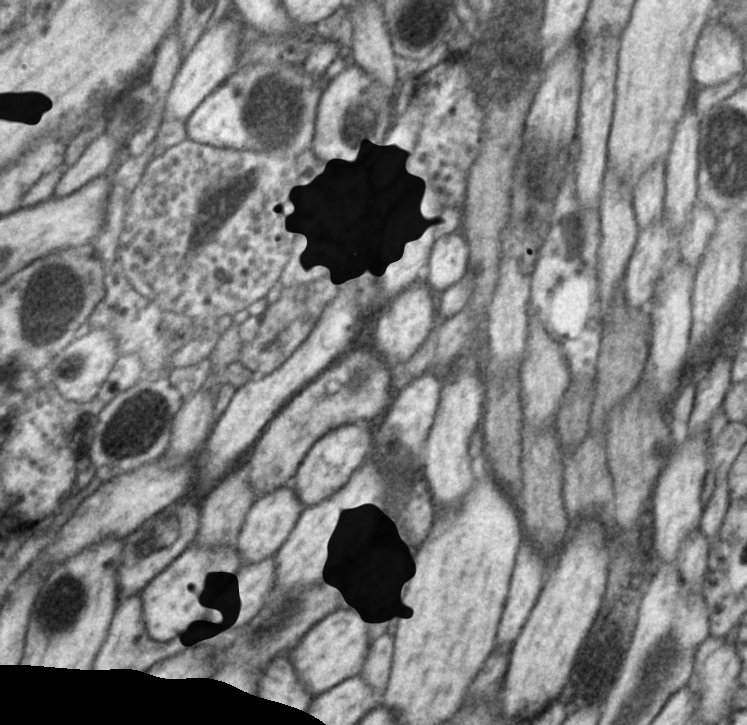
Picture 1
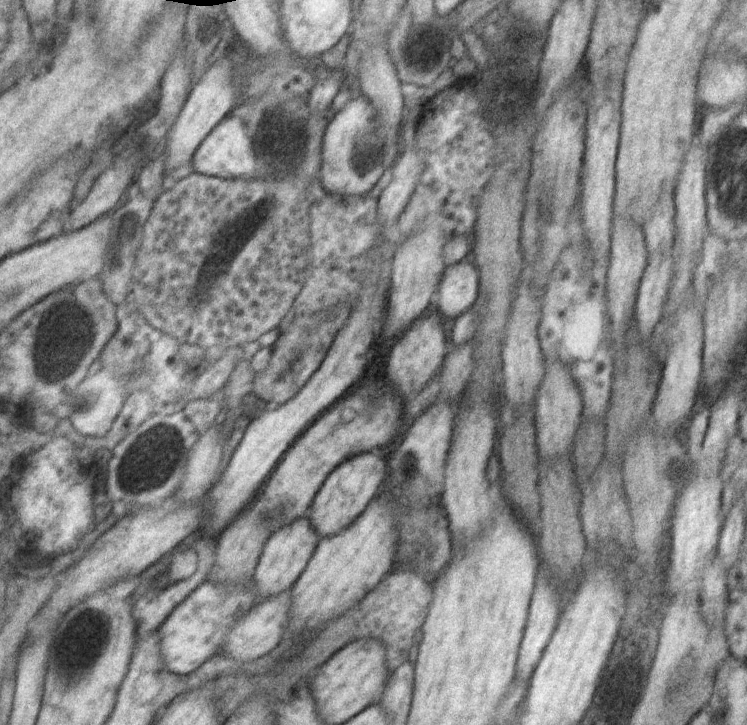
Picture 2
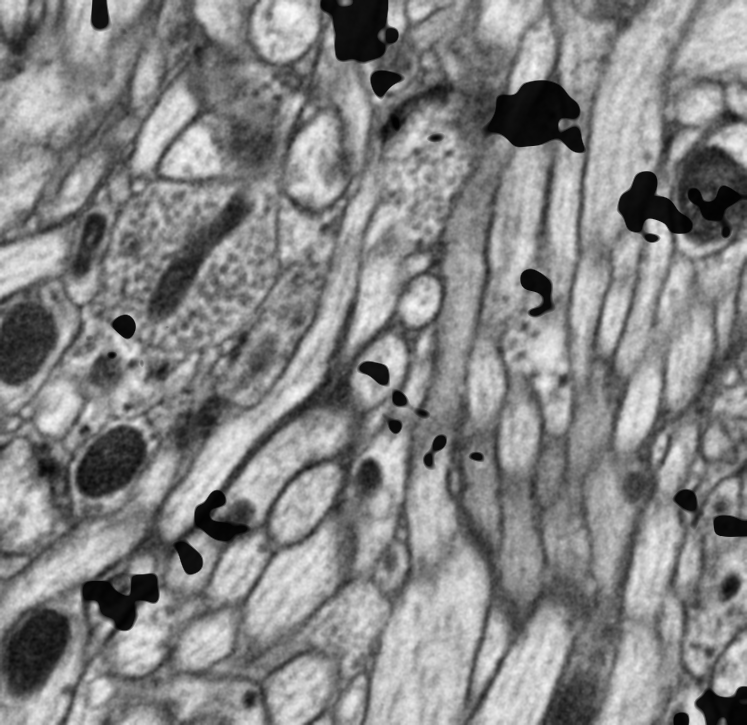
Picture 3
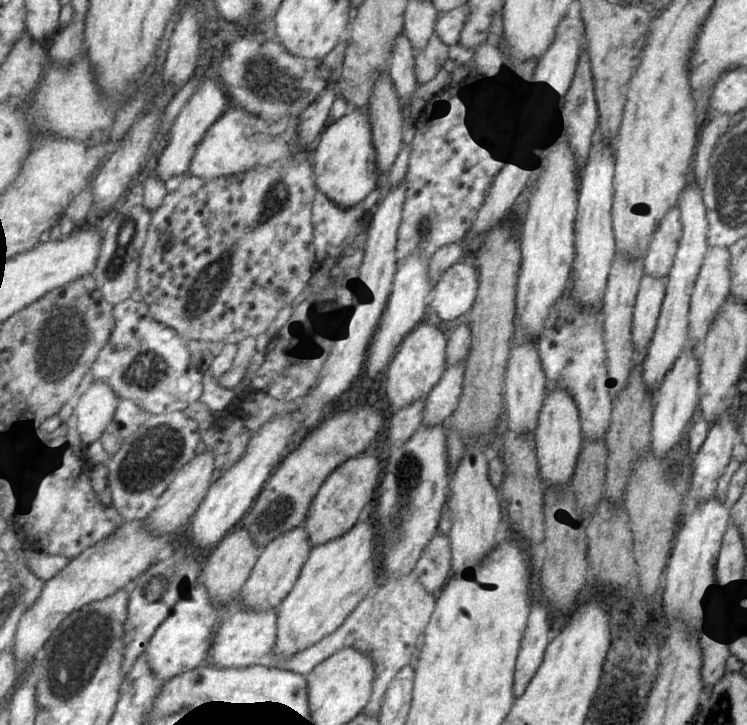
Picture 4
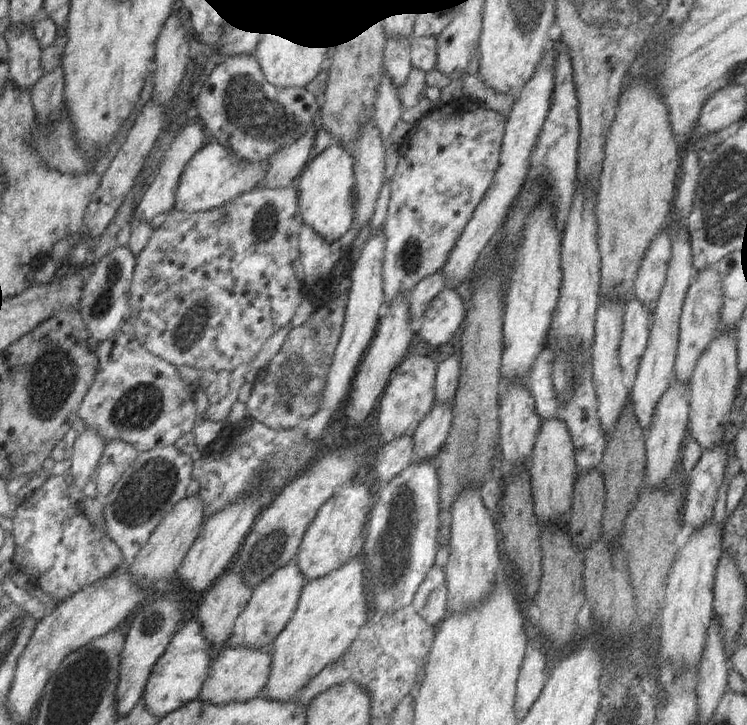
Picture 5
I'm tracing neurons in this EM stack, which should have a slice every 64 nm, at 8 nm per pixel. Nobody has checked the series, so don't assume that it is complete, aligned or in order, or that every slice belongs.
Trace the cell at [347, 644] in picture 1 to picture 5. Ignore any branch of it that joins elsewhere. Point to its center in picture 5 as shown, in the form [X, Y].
[337, 721]

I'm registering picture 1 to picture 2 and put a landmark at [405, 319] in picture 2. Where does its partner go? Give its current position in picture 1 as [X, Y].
[393, 292]

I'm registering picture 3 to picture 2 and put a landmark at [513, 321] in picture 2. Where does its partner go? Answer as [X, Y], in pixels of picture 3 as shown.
[477, 333]

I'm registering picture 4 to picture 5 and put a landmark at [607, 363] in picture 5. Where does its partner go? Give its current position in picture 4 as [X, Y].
[617, 343]

